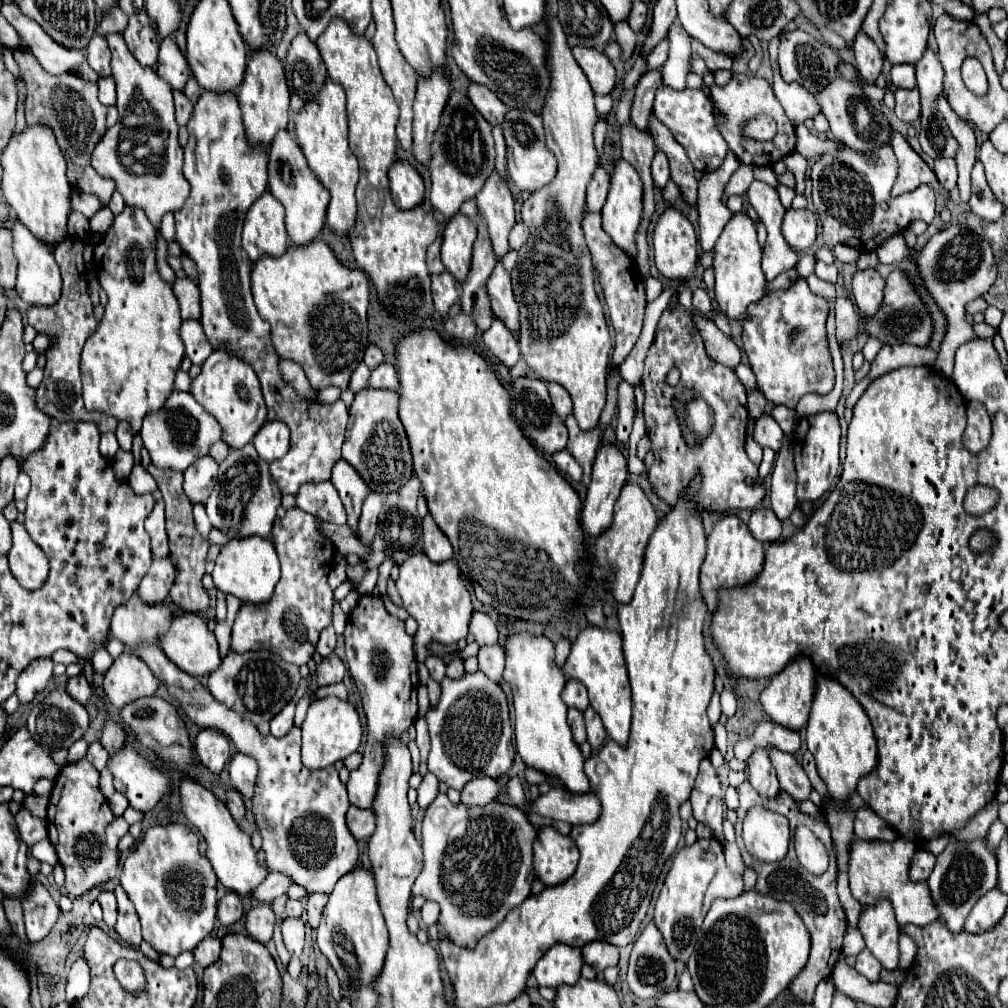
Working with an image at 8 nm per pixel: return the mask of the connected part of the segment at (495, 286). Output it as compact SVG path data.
M496 257L494 271L486 283L488 297L492 303L492 311L496 317L504 321L504 325L516 335L518 333L518 303L512 293L510 273L502 267L502 259Z

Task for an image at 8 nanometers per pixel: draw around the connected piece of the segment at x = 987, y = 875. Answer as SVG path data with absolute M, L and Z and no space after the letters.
M974 841L974 843L950 843L938 857L934 871L928 877L928 889L934 899L934 905L938 909L938 921L942 921L952 933L960 933L964 929L964 921L976 901L986 895L990 889L996 887L998 881L998 869L996 869L996 857L986 849L986 841Z

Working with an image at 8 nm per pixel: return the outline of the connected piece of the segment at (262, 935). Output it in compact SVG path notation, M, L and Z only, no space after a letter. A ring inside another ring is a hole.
M254 905L246 915L246 929L250 937L268 943L274 931L274 911L270 905Z

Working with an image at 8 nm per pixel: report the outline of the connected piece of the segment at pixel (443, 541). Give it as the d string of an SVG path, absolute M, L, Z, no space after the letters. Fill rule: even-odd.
M426 515L422 525L424 525L424 551L426 551L426 555L436 563L450 559L452 545L448 541L448 537L444 537L444 533L438 529L434 519L430 515Z

